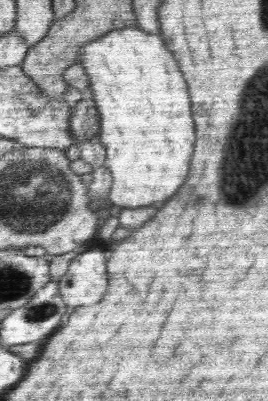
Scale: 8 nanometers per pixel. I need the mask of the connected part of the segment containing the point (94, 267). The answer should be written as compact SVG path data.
M89 247L78 254L70 263L67 272L56 282L63 302L69 308L93 306L107 290L107 256L111 252L103 248Z

